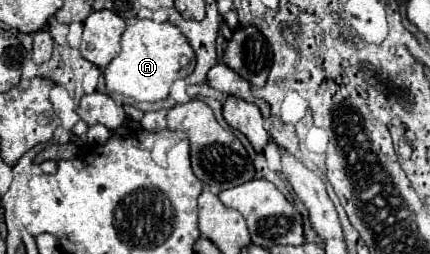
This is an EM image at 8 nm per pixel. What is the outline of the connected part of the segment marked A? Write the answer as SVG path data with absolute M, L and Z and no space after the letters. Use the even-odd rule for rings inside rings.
M139 19L127 25L121 37L119 55L103 69L105 87L109 93L131 97L133 101L161 101L169 95L175 79L191 75L195 69L195 53L185 35L171 23L155 23Z

